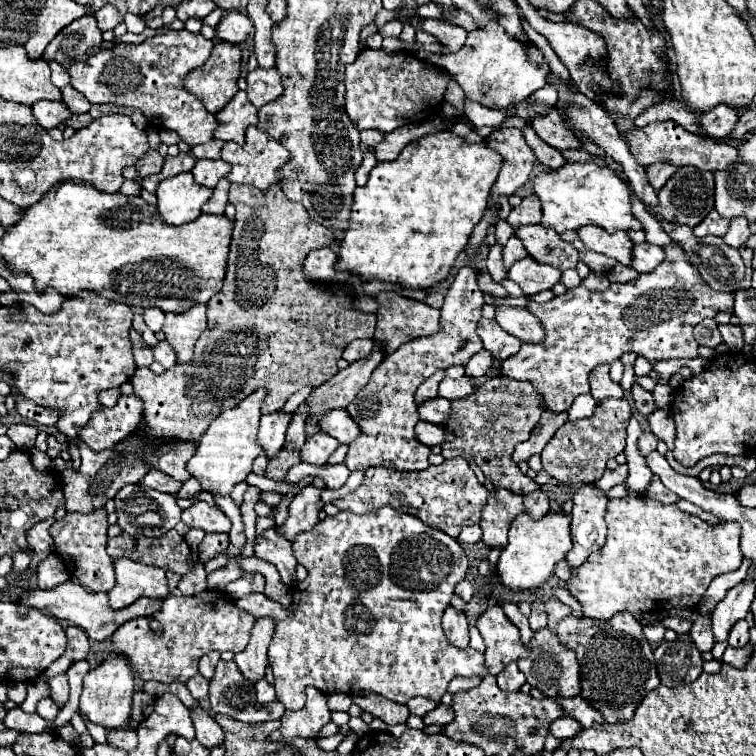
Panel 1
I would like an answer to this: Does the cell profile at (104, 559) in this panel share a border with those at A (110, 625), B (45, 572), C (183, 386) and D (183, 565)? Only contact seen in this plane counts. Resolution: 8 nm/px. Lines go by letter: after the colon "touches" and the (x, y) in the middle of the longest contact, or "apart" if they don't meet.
A: touches (92, 590)
B: touches (64, 562)
C: touches (86, 512)
D: touches (106, 551)

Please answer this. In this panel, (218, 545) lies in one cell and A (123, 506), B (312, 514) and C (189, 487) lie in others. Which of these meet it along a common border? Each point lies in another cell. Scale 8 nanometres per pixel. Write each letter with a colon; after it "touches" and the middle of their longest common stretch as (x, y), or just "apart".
A: apart
B: apart
C: apart

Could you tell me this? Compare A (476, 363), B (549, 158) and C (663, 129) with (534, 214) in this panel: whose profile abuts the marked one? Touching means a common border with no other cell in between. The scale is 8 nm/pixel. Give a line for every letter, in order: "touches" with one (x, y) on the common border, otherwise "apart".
A: apart
B: apart
C: apart

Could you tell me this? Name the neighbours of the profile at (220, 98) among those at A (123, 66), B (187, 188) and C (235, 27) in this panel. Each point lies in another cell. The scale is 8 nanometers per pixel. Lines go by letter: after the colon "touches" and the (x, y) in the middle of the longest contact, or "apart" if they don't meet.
A: touches (192, 93)
B: apart
C: touches (228, 41)

